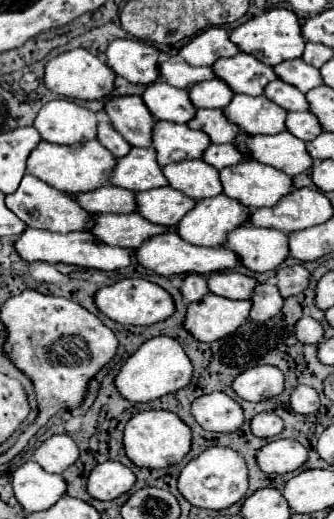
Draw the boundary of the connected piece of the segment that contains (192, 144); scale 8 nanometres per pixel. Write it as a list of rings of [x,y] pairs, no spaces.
[[[158,120],[152,128],[152,144],[160,166],[200,158],[208,148],[210,138],[200,130],[190,130],[186,124],[174,124]]]

